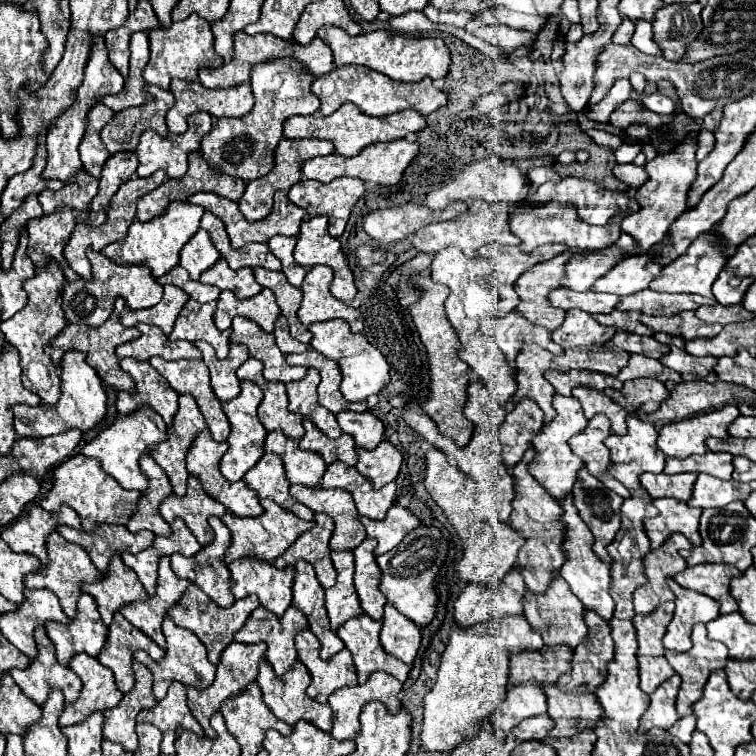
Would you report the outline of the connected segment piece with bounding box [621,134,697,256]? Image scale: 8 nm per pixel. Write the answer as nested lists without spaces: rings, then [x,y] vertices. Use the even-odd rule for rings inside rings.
[[[689,134],[675,150],[659,154],[655,160],[645,164],[649,180],[635,192],[635,198],[641,204],[641,210],[637,214],[629,214],[621,222],[621,230],[625,234],[631,234],[631,238],[635,238],[635,242],[637,242],[637,250],[633,250],[633,254],[629,254],[629,256],[639,256],[639,254],[649,252],[651,246],[655,246],[657,242],[661,242],[667,236],[669,224],[677,218],[677,214],[687,210],[687,204],[685,204],[687,190],[697,176],[697,160],[695,160],[697,142],[695,142],[695,138],[697,138],[697,134]]]

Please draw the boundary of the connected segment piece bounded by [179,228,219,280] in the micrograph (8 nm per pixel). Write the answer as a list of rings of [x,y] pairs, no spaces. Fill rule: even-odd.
[[[199,228],[195,232],[195,236],[179,252],[179,264],[187,272],[189,272],[189,266],[191,266],[189,276],[193,280],[199,280],[203,270],[209,270],[217,260],[219,260],[219,252],[217,252],[217,248],[213,246],[209,234],[203,228]]]

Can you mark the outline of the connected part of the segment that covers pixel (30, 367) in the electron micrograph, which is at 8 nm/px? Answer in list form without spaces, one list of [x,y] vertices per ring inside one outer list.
[[[47,262],[43,268],[37,270],[37,274],[29,280],[25,280],[23,288],[27,292],[27,304],[9,320],[1,322],[1,332],[5,334],[5,340],[13,344],[21,354],[21,368],[23,368],[23,386],[41,396],[45,404],[55,404],[59,400],[59,370],[49,362],[49,354],[45,352],[45,346],[49,340],[53,340],[67,324],[63,308],[61,308],[61,292],[63,292],[65,276],[61,268],[55,262]]]

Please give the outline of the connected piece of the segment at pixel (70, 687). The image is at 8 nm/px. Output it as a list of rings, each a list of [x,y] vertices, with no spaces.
[[[37,626],[33,636],[35,636],[39,654],[37,654],[37,658],[31,660],[29,668],[9,672],[15,680],[15,684],[37,704],[43,704],[47,700],[47,694],[53,686],[63,690],[67,702],[75,702],[79,698],[81,680],[77,678],[77,674],[71,668],[61,666],[57,662],[55,646],[47,638],[43,626]]]

